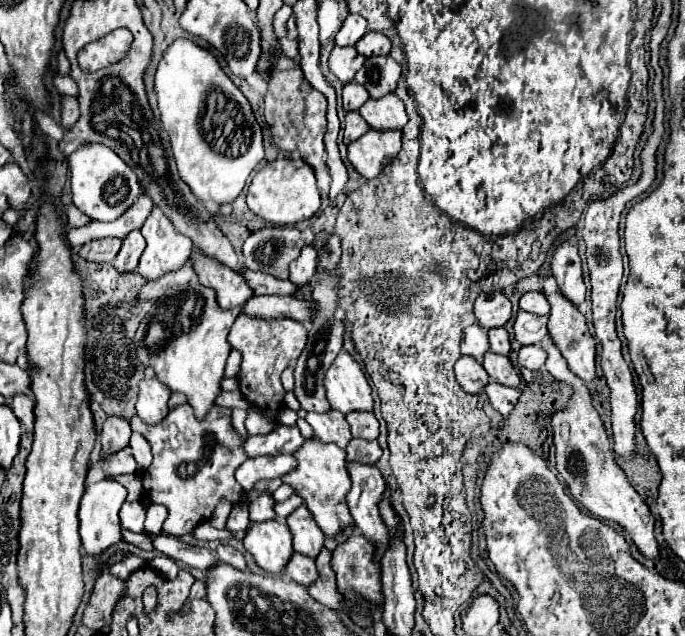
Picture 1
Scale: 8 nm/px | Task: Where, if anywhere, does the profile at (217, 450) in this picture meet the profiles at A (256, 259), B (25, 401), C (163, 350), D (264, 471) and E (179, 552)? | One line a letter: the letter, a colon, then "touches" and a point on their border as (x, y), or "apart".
A: apart
B: apart
C: touches (195, 414)
D: touches (235, 476)
E: touches (170, 534)

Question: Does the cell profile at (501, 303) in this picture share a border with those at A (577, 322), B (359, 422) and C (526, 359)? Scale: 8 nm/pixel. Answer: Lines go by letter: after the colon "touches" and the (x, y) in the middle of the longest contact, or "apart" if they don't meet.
A: apart
B: apart
C: apart

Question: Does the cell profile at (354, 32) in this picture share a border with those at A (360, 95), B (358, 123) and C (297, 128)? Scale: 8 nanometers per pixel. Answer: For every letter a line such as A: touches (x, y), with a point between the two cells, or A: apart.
A: apart
B: apart
C: apart

